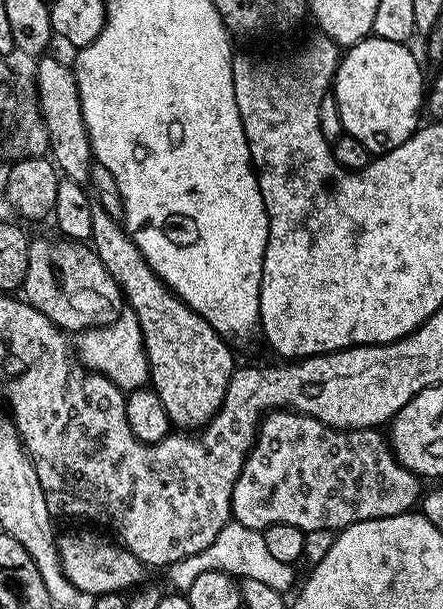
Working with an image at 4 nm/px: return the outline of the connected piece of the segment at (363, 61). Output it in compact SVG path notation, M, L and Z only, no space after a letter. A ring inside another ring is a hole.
M369 35L357 45L351 46L341 56L340 65L336 68L334 96L344 133L359 139L373 155L389 153L394 147L406 143L406 139L410 139L410 135L416 132L422 121L420 109L422 113L426 101L426 77L424 81L424 73L420 70L421 58L416 58L408 47L403 41Z

